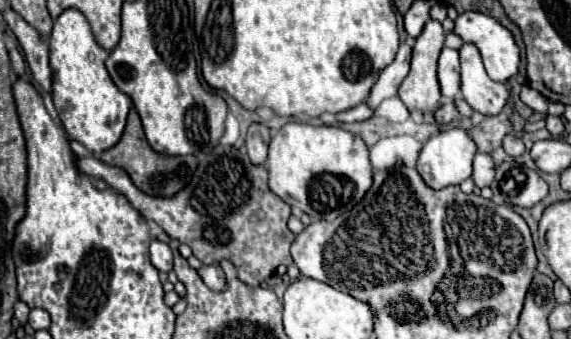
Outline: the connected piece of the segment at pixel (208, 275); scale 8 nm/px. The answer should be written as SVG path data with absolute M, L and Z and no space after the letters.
M203 266L199 270L199 276L203 278L203 282L215 290L215 292L223 292L227 288L227 280L225 280L225 272L221 272L221 266Z

